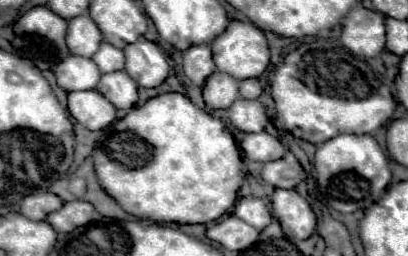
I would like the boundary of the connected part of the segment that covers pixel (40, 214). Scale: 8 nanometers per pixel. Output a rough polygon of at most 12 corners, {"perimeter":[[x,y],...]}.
{"perimeter":[[49,191],[21,201],[21,215],[43,221],[63,201]]}

